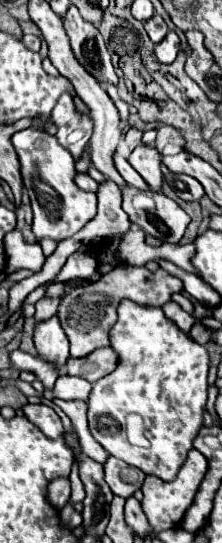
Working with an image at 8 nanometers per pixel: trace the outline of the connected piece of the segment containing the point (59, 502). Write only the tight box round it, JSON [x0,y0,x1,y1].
[49,477,71,509]

